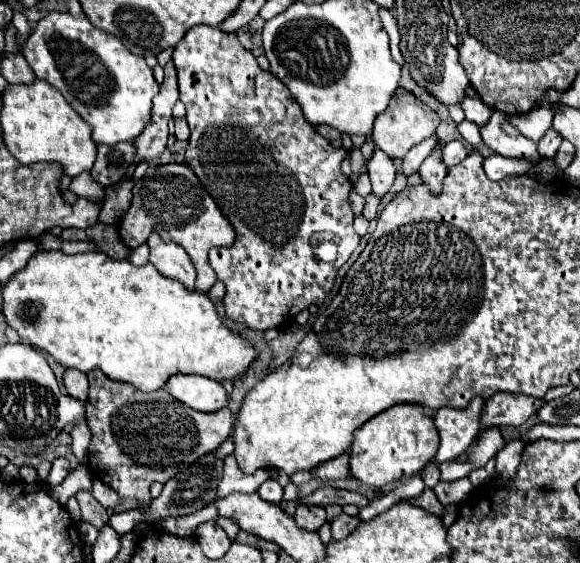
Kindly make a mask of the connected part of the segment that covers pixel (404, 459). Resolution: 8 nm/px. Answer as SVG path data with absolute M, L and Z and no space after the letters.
M390 407L370 419L354 433L354 441L350 447L352 465L350 471L356 479L372 487L384 487L388 483L408 479L424 469L426 463L432 461L436 455L436 443L440 443L440 435L436 435L436 425L432 417L424 411L424 407Z

